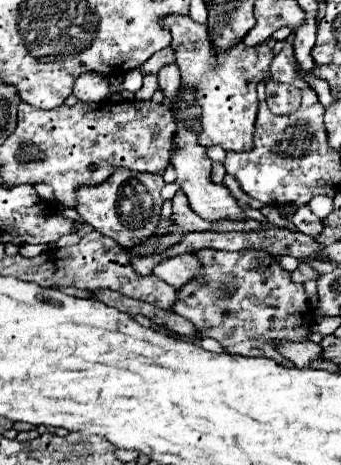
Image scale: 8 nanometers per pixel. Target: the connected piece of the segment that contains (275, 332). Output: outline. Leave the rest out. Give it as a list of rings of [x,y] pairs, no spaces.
[[[201,249],[197,251],[199,261],[205,263],[205,275],[189,281],[181,291],[177,291],[177,301],[173,305],[173,311],[181,317],[187,317],[195,329],[199,329],[199,337],[211,337],[221,343],[221,347],[231,355],[247,355],[247,357],[271,357],[279,365],[291,367],[291,361],[287,361],[275,341],[307,341],[307,333],[311,333],[311,309],[307,295],[303,291],[303,285],[295,285],[291,281],[291,273],[281,269],[277,259],[273,259],[269,253],[245,249],[237,253],[227,251],[213,251],[213,249]]]

